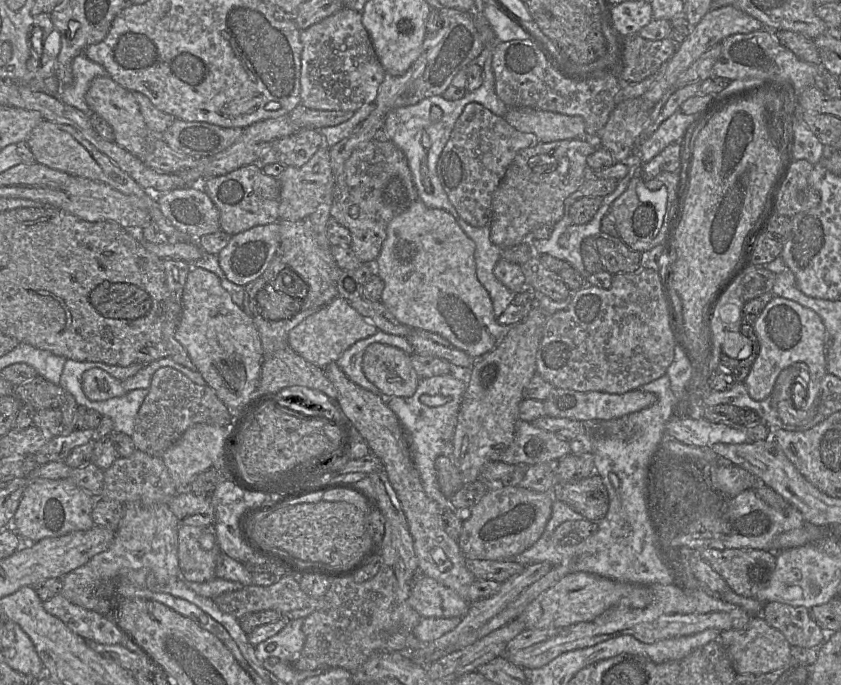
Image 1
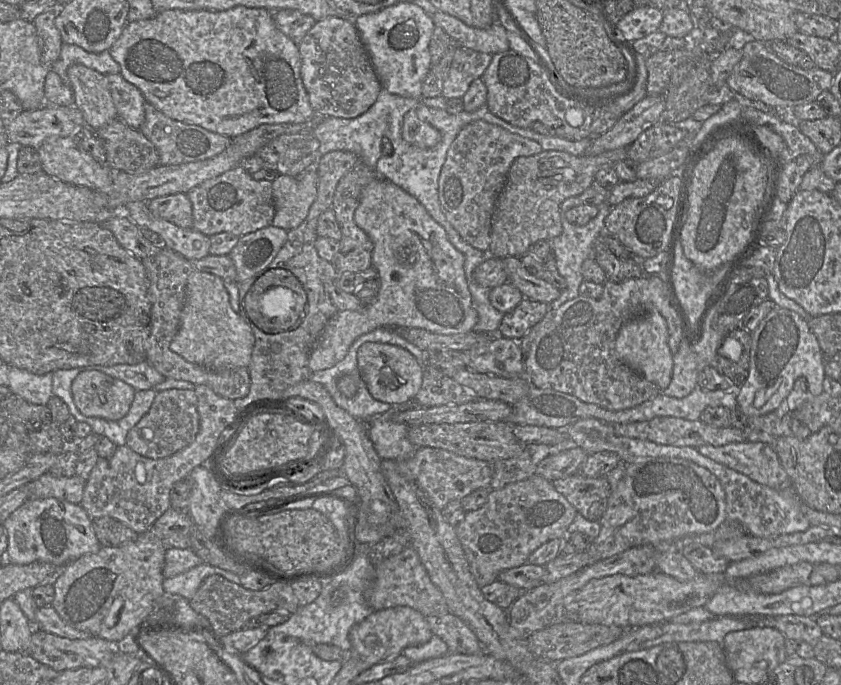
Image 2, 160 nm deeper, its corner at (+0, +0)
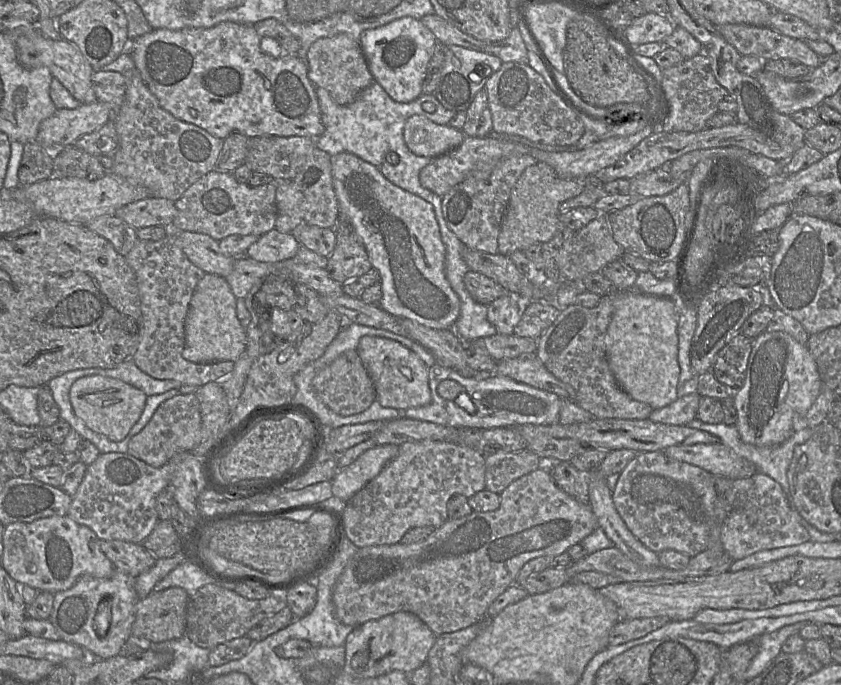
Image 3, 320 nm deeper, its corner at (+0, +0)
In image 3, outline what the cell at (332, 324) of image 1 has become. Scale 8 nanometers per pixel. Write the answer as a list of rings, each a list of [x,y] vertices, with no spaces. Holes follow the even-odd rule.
[[[345,152],[339,153],[332,156],[331,161],[332,161],[333,186],[339,205],[341,219],[345,219],[350,223],[354,230],[355,235],[363,244],[373,269],[378,271],[380,274],[382,298],[379,307],[381,307],[384,311],[386,311],[387,313],[391,314],[394,317],[410,319],[429,328],[433,329],[452,328],[460,315],[461,303],[459,297],[451,288],[445,275],[446,250],[441,239],[439,225],[432,204],[420,198],[419,196],[416,196],[394,185],[388,179],[385,178],[385,176],[381,173],[379,168],[373,166],[368,162],[365,162],[364,160],[360,159],[359,157],[353,154]]]

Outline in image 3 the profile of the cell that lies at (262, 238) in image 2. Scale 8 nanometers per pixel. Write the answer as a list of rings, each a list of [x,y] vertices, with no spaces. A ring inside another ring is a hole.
[[[272,229],[251,244],[244,256],[259,262],[275,264],[293,258],[299,247],[300,243],[292,233]]]

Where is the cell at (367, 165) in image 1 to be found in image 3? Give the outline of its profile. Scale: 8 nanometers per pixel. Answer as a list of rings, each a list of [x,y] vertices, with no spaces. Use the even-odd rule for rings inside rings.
[[[340,215],[335,232],[336,246],[328,257],[326,267],[329,275],[338,283],[344,284],[370,272],[373,267],[363,244],[350,223],[341,219]]]

